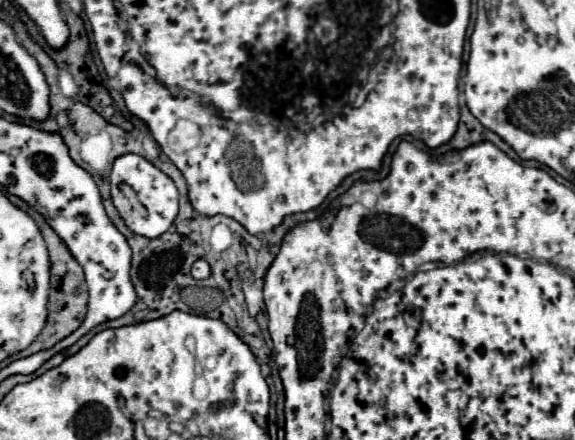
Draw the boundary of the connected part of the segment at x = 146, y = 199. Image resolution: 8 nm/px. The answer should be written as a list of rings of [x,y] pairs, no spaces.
[[[134,153],[120,155],[114,161],[110,181],[112,181],[114,207],[134,233],[154,239],[160,237],[174,223],[174,217],[178,215],[178,189],[166,173],[162,173],[142,155]]]

